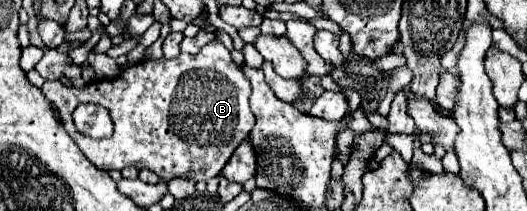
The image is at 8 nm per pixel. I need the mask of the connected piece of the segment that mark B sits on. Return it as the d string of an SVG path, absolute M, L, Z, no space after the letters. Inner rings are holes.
M218 39L210 41L196 55L180 53L174 59L138 61L116 79L100 79L84 87L46 81L42 93L58 111L68 135L96 167L104 171L122 171L130 165L150 169L166 183L174 177L186 177L190 181L218 177L230 155L254 127L254 115L248 103L250 81ZM80 103L106 107L114 121L114 135L94 141L78 132L72 113Z

